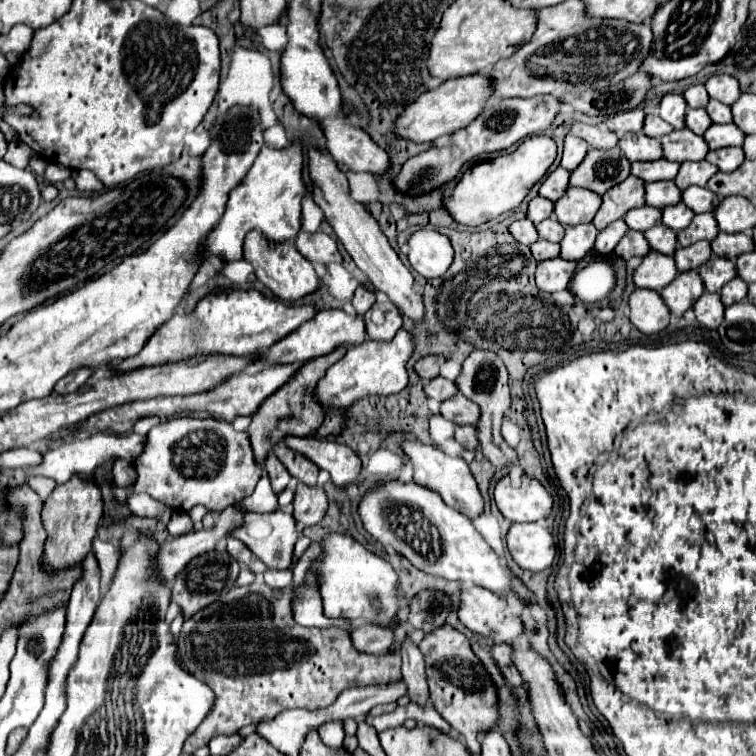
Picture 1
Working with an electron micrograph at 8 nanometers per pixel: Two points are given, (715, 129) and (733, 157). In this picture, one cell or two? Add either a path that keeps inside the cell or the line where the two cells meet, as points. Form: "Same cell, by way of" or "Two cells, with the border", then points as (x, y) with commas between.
Two cells, with the border (709, 150), (717, 150), (718, 148), (734, 146), (742, 147)

